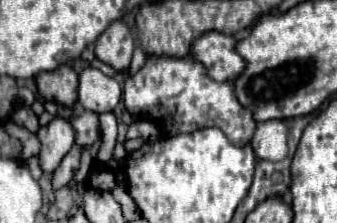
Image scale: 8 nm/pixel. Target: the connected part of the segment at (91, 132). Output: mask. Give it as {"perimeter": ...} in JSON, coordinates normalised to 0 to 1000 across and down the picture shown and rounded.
{"perimeter":[[[246,507],[234,525],[217,534],[217,570],[228,578],[228,650],[240,659],[264,659],[276,650],[276,632],[288,623],[294,596],[294,552],[288,552],[288,516],[282,507]]]}

